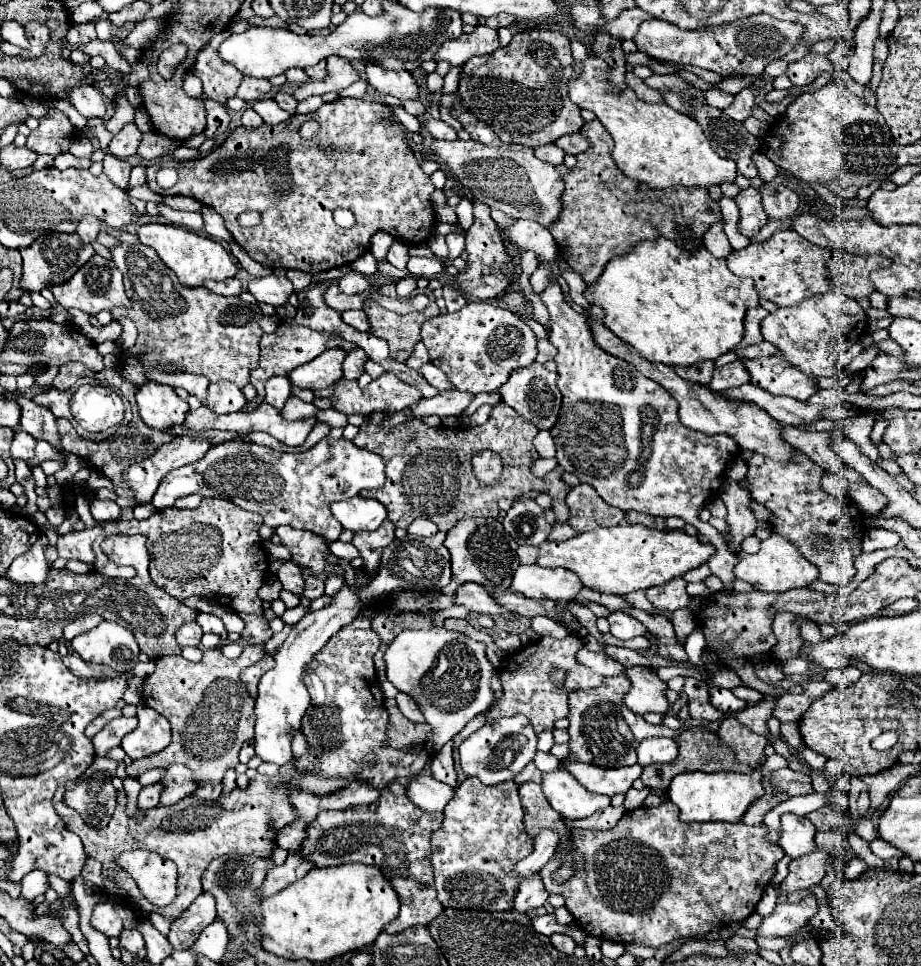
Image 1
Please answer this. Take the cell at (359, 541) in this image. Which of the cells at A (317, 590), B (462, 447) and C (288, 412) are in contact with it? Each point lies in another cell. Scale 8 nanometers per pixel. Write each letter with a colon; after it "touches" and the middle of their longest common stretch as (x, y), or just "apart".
A: apart
B: touches (391, 521)
C: apart

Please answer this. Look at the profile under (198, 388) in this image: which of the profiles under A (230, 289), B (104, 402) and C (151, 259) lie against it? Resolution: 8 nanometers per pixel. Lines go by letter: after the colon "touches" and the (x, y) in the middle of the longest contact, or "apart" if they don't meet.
A: apart
B: apart
C: touches (195, 374)

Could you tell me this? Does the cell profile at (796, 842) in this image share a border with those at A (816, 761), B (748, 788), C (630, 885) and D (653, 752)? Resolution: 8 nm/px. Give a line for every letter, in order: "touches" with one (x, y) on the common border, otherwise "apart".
A: apart
B: apart
C: touches (781, 848)
D: apart

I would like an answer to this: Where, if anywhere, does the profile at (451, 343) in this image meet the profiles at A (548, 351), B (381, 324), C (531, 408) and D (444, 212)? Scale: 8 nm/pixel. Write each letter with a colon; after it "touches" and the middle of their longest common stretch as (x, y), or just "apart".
A: touches (537, 351)
B: touches (422, 324)
C: touches (512, 372)
D: apart

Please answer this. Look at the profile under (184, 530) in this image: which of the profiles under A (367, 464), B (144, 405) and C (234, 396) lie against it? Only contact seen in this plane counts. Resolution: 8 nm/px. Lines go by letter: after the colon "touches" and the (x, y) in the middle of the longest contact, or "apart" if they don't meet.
A: touches (237, 505)
B: apart
C: apart

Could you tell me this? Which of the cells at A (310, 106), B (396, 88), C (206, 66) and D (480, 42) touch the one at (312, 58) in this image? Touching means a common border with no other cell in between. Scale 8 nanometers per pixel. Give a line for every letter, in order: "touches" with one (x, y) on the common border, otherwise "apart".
A: apart
B: touches (388, 68)
C: touches (229, 63)
D: touches (445, 41)

